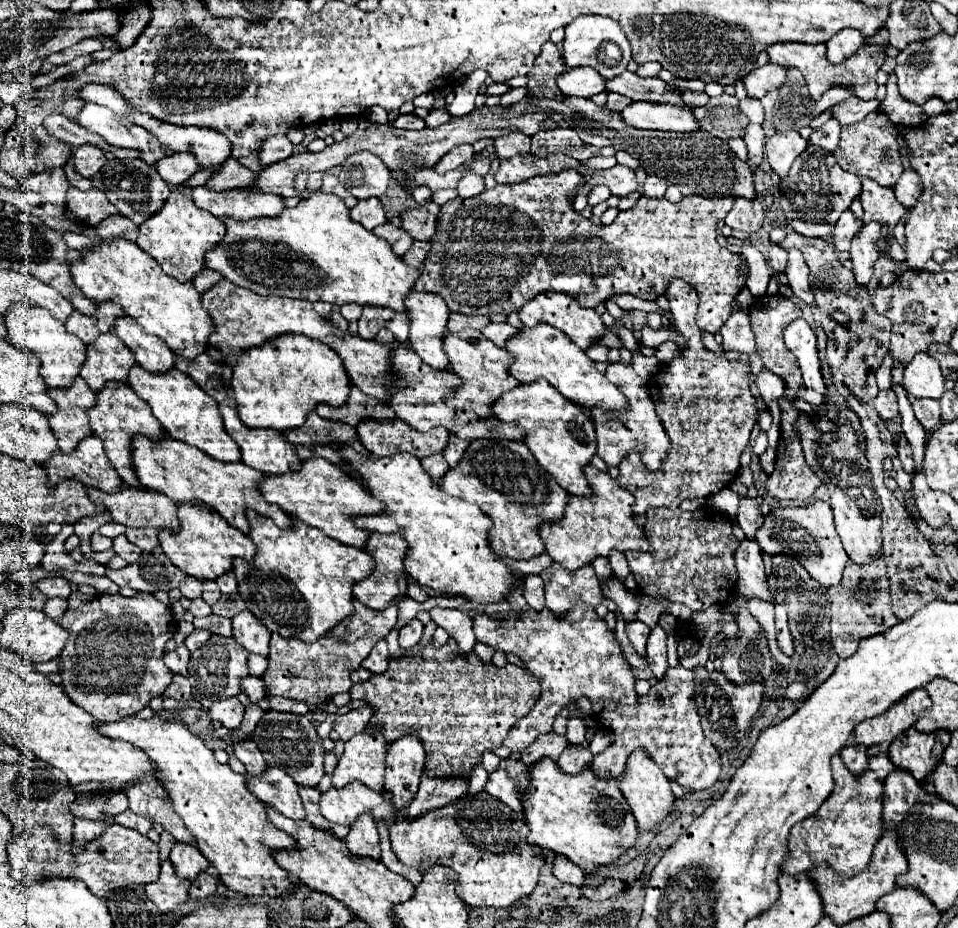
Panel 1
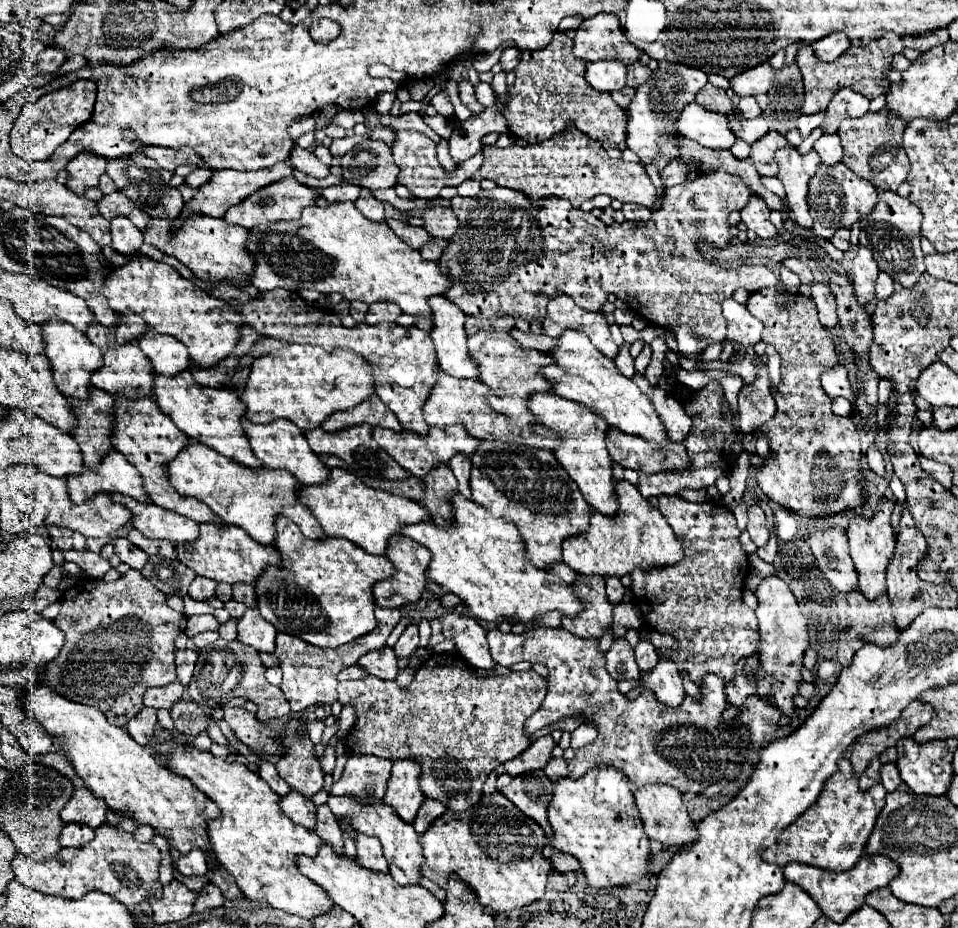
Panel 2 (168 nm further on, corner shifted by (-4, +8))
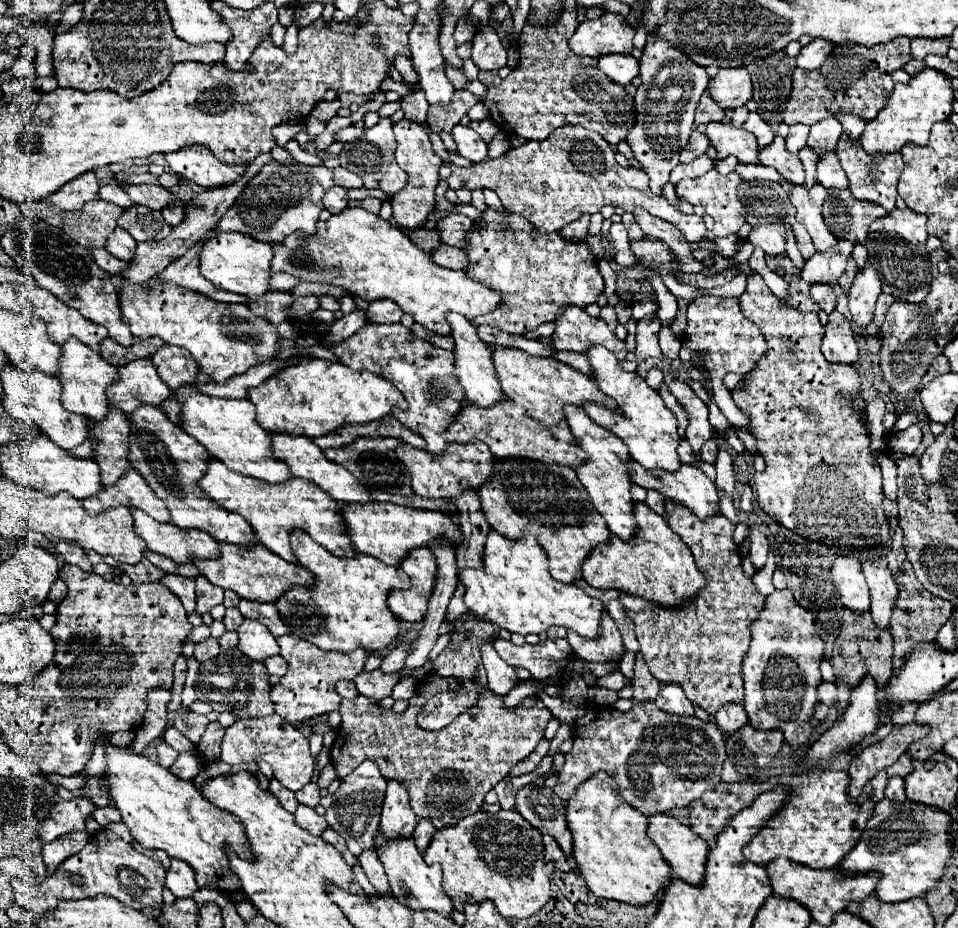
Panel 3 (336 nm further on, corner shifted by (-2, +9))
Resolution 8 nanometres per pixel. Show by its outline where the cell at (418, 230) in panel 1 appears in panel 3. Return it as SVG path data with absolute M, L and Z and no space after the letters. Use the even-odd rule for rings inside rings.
M448 213L446 217L442 217L440 221L436 221L436 229L440 233L440 239L448 245L454 245L458 249L464 247L464 231L468 231L468 227L472 225L472 219L468 219L466 215L460 213Z

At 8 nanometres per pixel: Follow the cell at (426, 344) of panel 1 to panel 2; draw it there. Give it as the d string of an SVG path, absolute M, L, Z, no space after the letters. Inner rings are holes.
M444 296L430 298L430 306L434 312L434 330L430 332L430 338L436 346L440 368L454 378L480 380L478 364L470 358L466 346L466 314L462 314L462 310Z

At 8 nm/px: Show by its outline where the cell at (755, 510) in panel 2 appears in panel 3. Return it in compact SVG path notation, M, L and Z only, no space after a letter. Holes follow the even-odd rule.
M750 527L748 537L750 537L750 561L758 565L758 569L762 569L768 555L768 539L760 533L758 527Z

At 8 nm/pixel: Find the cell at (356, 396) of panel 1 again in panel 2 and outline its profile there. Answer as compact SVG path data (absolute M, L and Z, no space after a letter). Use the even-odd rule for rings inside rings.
M372 396L370 400L358 404L352 410L332 414L322 424L322 428L326 432L334 432L334 430L344 430L346 426L356 426L356 424L370 424L370 426L390 428L390 430L402 430L398 418L386 408L386 404L378 396Z

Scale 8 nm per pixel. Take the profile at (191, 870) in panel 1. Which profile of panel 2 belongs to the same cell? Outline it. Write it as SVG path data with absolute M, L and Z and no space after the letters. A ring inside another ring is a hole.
M194 848L190 850L186 856L180 856L174 860L174 868L182 874L182 876L204 876L208 872L206 866L206 856L202 850Z

